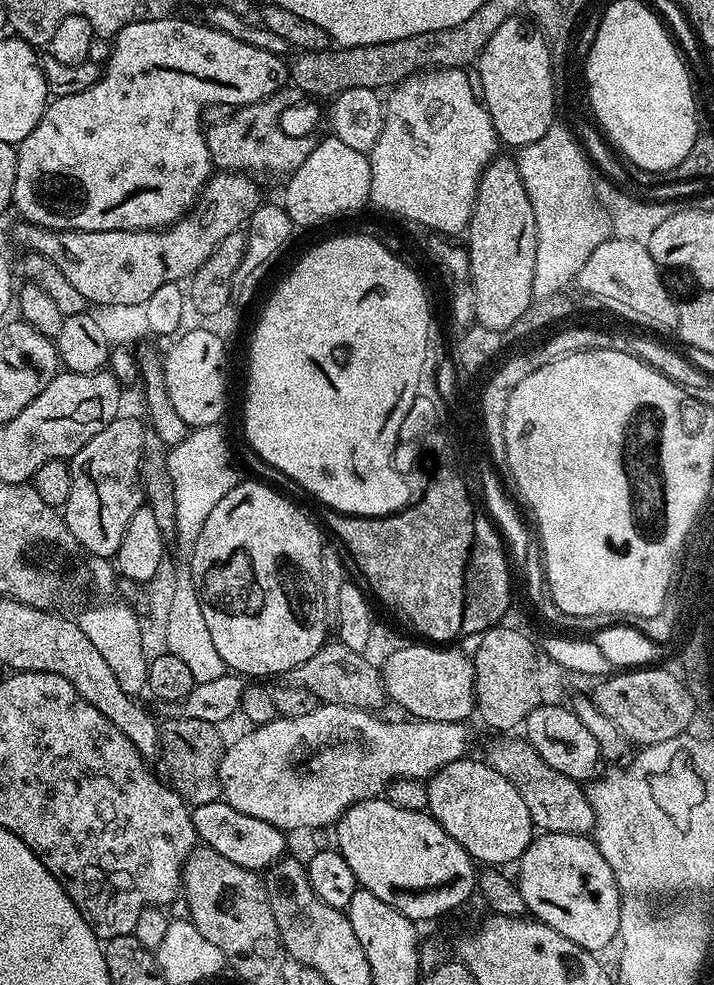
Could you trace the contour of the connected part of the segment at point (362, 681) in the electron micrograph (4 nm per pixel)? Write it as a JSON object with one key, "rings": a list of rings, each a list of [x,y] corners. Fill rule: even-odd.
{"rings":[[[325,642],[314,654],[314,658],[306,658],[302,666],[286,673],[289,684],[297,684],[310,694],[314,694],[317,701],[326,704],[341,704],[344,707],[360,708],[363,710],[376,710],[387,701],[387,693],[384,691],[383,675],[368,660],[368,656],[362,652],[350,650],[350,646],[339,642]]]}

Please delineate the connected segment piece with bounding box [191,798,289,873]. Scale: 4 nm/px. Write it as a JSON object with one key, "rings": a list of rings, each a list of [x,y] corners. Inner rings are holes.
{"rings":[[[223,798],[195,805],[191,809],[191,814],[197,841],[203,847],[212,848],[218,854],[222,854],[222,858],[230,858],[234,866],[242,866],[246,870],[259,873],[271,868],[285,855],[284,847],[287,846],[289,837],[283,831],[261,818],[234,810]]]}

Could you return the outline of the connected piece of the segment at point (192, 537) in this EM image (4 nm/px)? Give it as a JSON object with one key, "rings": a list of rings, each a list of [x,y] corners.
{"rings":[[[211,424],[205,428],[193,428],[189,431],[188,437],[182,442],[171,445],[168,453],[170,482],[174,486],[174,510],[176,511],[176,535],[174,543],[184,551],[184,554],[191,553],[192,547],[198,542],[198,534],[202,534],[202,526],[206,526],[206,518],[226,494],[238,482],[236,468],[232,465],[232,452],[228,449],[228,436],[223,432],[220,424]]]}

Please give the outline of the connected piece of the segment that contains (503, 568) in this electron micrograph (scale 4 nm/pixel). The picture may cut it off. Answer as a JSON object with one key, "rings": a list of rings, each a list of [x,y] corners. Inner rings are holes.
{"rings":[[[477,515],[474,522],[474,542],[464,571],[464,605],[462,633],[465,637],[479,637],[497,627],[512,604],[512,572],[508,569],[509,553],[500,529],[487,515]]]}

